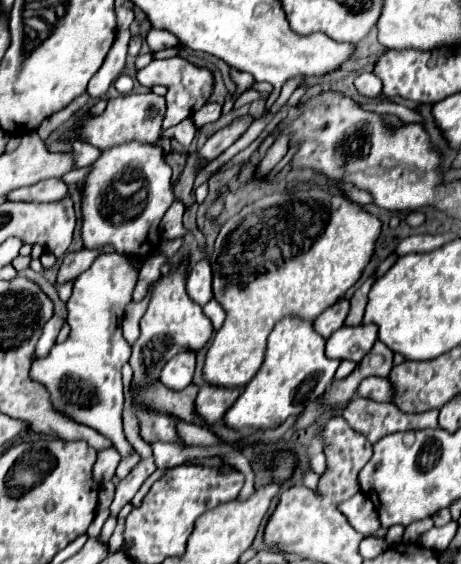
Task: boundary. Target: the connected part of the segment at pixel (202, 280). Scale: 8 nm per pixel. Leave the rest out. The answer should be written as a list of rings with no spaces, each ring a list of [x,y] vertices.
[[[200,260],[190,272],[188,272],[188,278],[186,278],[186,292],[188,296],[204,306],[210,298],[212,298],[212,270],[208,260]]]

